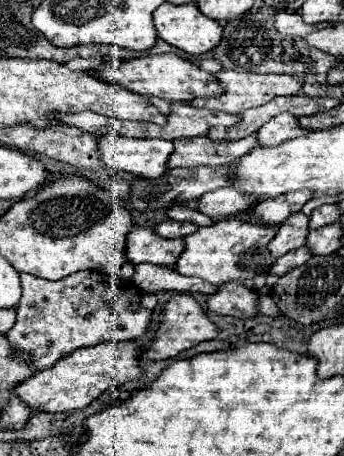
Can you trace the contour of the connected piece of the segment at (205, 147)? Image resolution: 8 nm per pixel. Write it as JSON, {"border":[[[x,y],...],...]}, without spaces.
{"border":[[[255,135],[239,141],[211,141],[209,137],[181,137],[173,141],[173,153],[167,159],[167,169],[173,167],[221,167],[233,163],[243,153],[257,147]]]}

